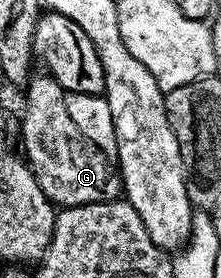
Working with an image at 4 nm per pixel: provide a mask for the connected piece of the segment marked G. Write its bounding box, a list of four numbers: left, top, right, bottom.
[23,72,123,207]

